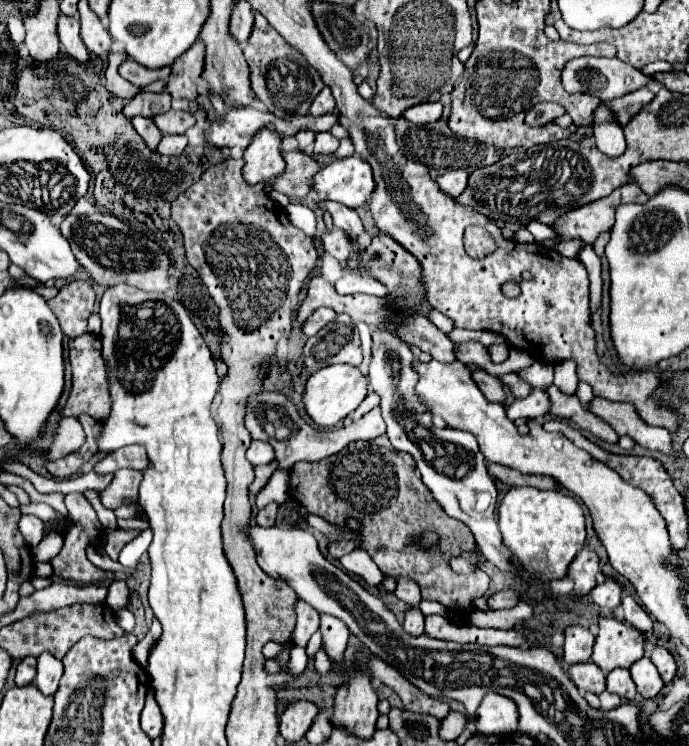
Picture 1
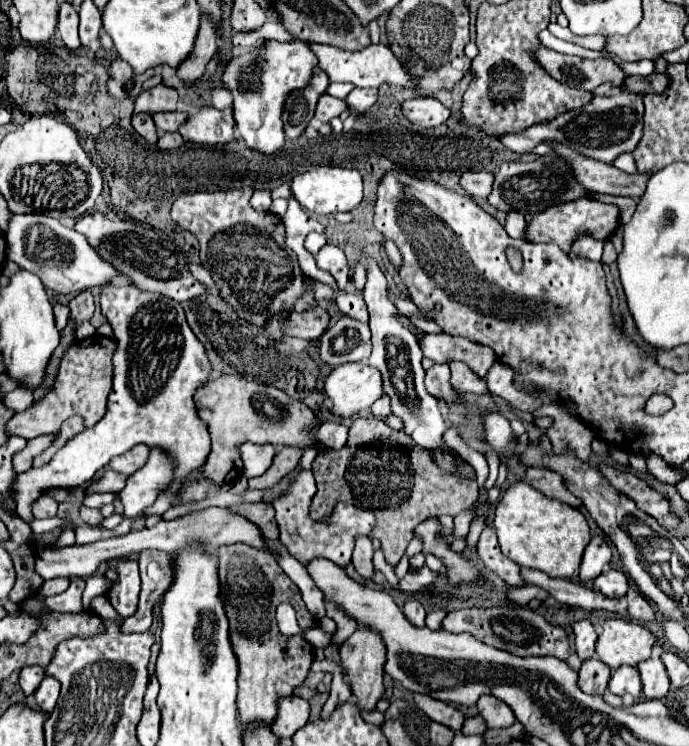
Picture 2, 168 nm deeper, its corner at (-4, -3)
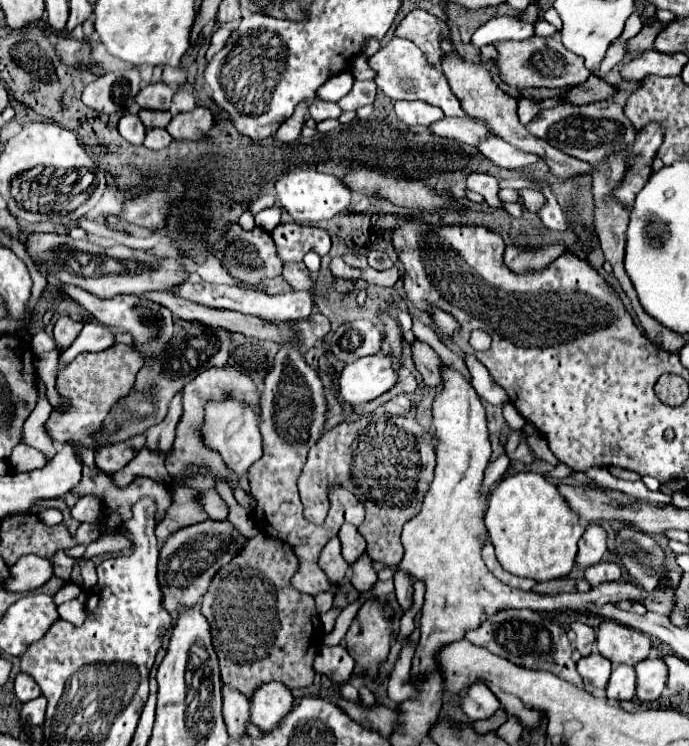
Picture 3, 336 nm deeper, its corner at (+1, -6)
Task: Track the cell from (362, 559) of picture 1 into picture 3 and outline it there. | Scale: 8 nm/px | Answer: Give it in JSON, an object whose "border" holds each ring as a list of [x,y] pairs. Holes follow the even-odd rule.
{"border":[[[344,524],[338,532],[338,538],[342,544],[342,556],[348,564],[352,564],[356,558],[360,558],[360,554],[366,552],[366,540],[360,536],[356,526]]]}

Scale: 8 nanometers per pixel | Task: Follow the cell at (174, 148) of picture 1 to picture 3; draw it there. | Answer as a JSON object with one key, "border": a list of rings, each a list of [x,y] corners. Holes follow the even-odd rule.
{"border":[[[152,128],[146,132],[146,140],[144,146],[150,150],[162,150],[172,142],[172,136],[164,130],[164,128]]]}

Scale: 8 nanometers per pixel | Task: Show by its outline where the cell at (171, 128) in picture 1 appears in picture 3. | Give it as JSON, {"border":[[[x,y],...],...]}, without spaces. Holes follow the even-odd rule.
{"border":[[[140,110],[138,116],[148,130],[150,128],[166,128],[168,120],[172,120],[170,112],[160,112],[160,110]]]}

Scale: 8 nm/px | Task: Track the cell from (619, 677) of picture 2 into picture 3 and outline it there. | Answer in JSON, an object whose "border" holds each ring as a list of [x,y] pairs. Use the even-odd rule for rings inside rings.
{"border":[[[616,666],[612,670],[606,696],[614,700],[632,700],[636,694],[636,674],[632,666]]]}

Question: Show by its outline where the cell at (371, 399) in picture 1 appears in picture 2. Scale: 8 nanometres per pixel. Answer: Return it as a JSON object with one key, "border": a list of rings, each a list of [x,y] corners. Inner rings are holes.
{"border":[[[389,395],[379,397],[379,399],[373,403],[371,411],[373,411],[375,417],[381,417],[381,419],[385,419],[387,415],[391,415],[391,399],[389,399]]]}

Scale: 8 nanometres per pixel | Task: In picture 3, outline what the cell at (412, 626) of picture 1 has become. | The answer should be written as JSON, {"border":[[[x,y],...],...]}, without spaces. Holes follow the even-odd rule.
{"border":[[[396,570],[394,574],[394,586],[396,586],[396,598],[398,604],[404,612],[408,612],[412,608],[412,582],[408,580],[408,572],[406,570]]]}

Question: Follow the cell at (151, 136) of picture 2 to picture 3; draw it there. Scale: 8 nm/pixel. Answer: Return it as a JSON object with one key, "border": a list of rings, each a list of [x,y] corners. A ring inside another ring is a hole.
{"border":[[[124,114],[118,122],[118,132],[134,146],[140,146],[146,138],[146,128],[136,114]]]}

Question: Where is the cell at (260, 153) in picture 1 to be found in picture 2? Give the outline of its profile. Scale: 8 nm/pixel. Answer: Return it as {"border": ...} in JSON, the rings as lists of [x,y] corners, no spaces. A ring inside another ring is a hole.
{"border":[[[269,39],[263,45],[257,45],[253,51],[229,59],[221,75],[221,85],[233,95],[233,117],[237,131],[245,139],[247,147],[261,153],[277,153],[283,147],[285,133],[281,115],[285,99],[289,93],[309,87],[317,63],[319,61],[313,55],[309,43],[301,39],[287,43]]]}

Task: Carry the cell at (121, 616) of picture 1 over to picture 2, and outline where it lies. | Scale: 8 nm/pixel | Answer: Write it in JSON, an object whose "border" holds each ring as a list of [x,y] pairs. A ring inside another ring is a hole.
{"border":[[[105,596],[95,597],[90,603],[90,609],[102,618],[122,621],[122,618],[117,614],[115,609],[113,609],[113,606]]]}

